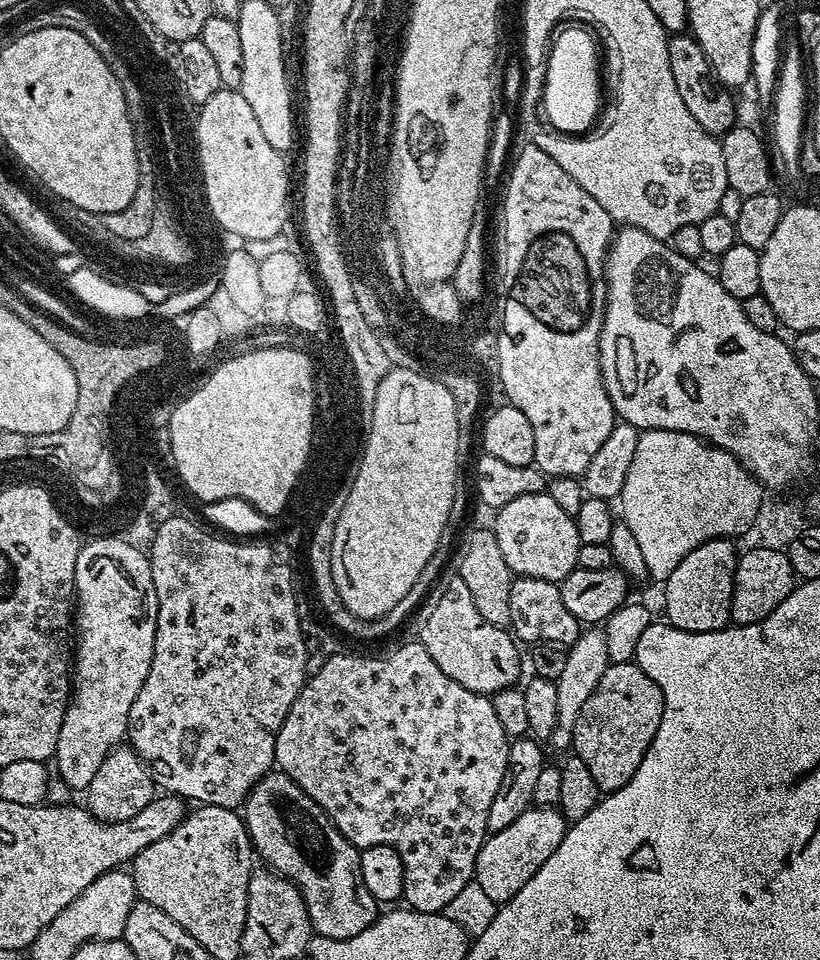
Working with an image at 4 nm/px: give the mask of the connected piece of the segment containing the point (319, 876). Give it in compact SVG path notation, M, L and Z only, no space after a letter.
M273 770L263 776L250 790L247 800L242 805L244 827L248 829L248 839L252 842L255 855L269 860L271 871L280 873L296 885L306 902L306 910L310 914L312 931L315 935L341 940L354 938L354 934L362 934L366 926L376 921L378 902L366 890L366 882L362 882L362 866L360 865L361 849L355 848L344 835L332 825L332 819L325 814L322 806L295 784L286 773Z

